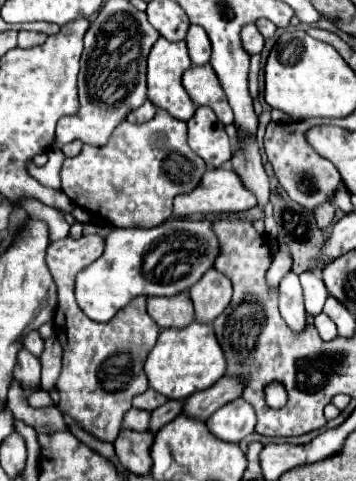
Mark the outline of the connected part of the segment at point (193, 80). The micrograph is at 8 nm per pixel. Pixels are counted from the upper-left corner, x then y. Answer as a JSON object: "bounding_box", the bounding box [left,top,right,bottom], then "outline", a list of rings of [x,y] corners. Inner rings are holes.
{"bounding_box":[183,63,233,125],"outline":[[[209,63],[201,67],[189,67],[183,73],[183,87],[195,105],[211,107],[225,125],[233,123],[233,111],[229,109],[229,103],[225,101],[225,91],[221,89],[221,83],[217,81],[217,75],[213,73],[213,67]]]}

